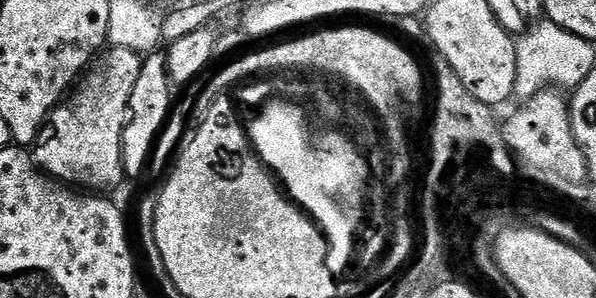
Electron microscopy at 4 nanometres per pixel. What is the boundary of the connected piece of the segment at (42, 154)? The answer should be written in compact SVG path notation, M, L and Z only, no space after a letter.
M109 46L91 64L75 90L49 115L36 138L34 158L44 174L88 193L112 193L108 191L126 179L124 127L130 118L130 97L143 64L140 53L115 46Z

